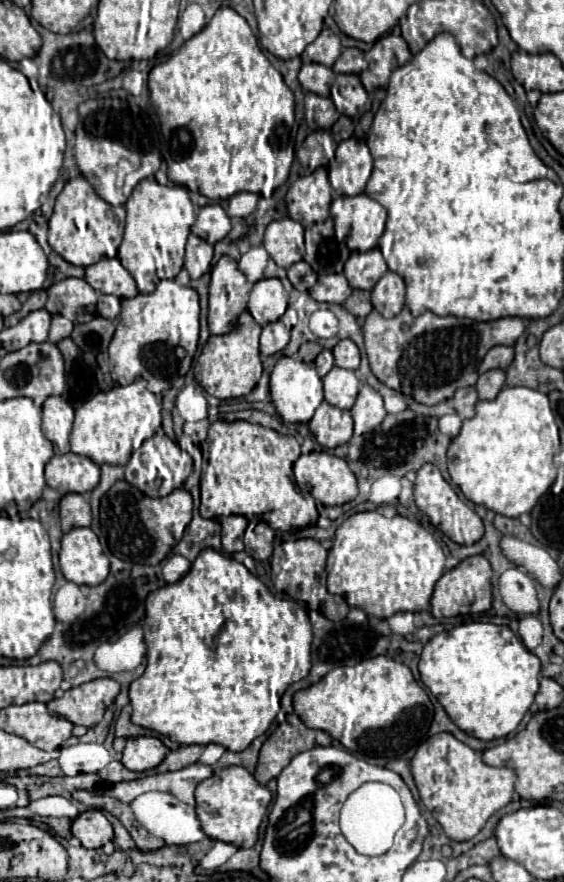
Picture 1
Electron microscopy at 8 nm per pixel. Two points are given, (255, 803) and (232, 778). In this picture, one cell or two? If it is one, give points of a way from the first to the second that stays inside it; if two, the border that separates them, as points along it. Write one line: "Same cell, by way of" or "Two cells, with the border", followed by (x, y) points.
Same cell, by way of (242, 804), (239, 798)

